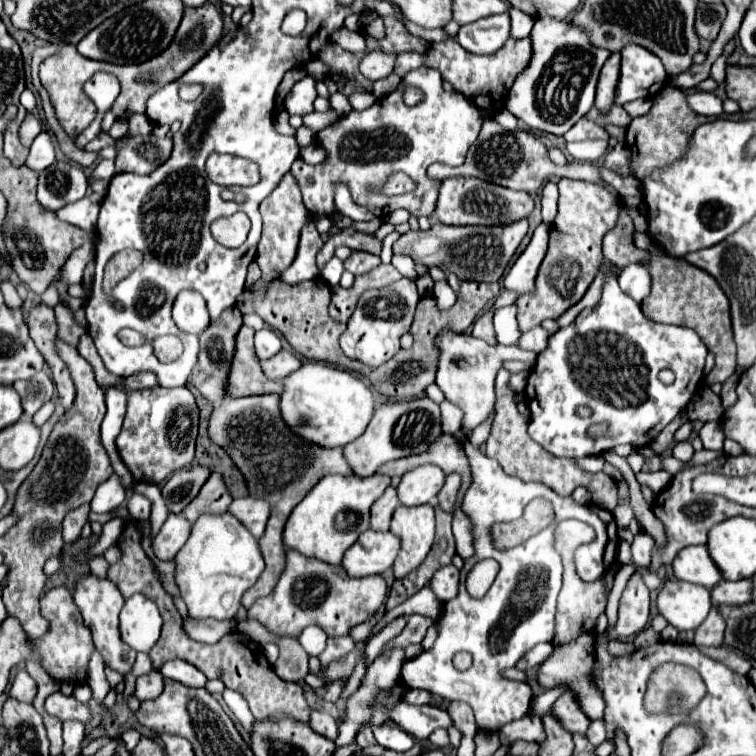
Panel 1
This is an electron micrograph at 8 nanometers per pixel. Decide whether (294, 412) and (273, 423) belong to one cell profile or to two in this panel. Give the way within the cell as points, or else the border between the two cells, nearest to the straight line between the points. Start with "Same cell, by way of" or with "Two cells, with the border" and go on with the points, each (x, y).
Two cells, with the border (280, 395), (281, 414), (291, 430), (294, 430), (298, 435), (301, 435), (301, 438), (307, 439), (313, 444), (320, 444), (320, 447), (344, 448)

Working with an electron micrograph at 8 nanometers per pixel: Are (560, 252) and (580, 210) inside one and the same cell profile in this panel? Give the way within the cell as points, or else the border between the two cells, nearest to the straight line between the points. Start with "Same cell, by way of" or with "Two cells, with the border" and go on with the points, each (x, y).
Same cell, by way of (565, 251)

